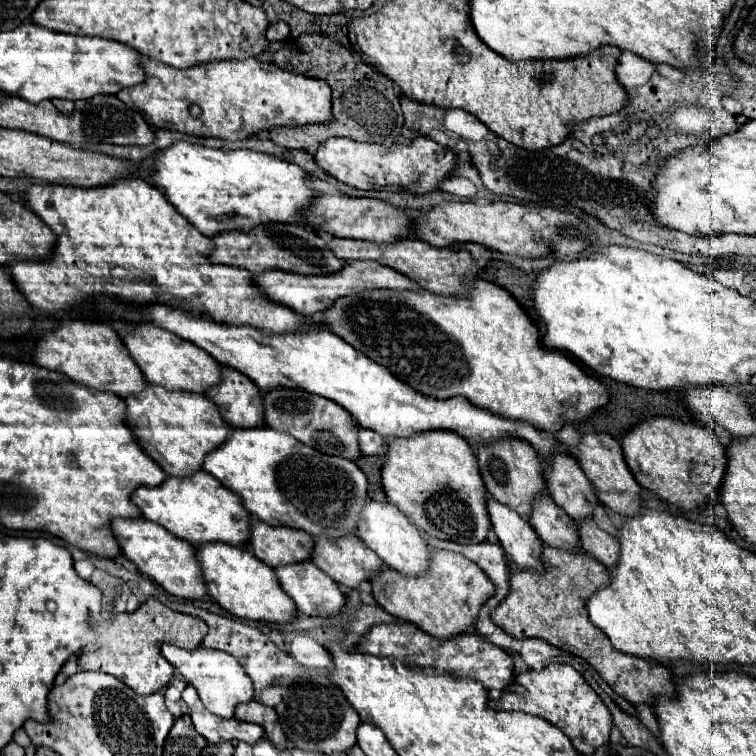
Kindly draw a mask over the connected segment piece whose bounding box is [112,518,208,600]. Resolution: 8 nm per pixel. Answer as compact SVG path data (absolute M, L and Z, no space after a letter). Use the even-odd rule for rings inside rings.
M116 518L112 522L112 532L122 548L122 554L128 560L132 560L142 574L158 582L168 594L186 598L186 600L204 600L208 596L206 580L202 576L196 550L190 542L176 538L168 530L164 530L162 526L156 526L156 522L150 522L146 518L138 518L138 520Z

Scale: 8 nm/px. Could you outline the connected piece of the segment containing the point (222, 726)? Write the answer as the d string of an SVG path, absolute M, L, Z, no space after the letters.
M186 686L186 690L182 692L182 700L190 708L190 718L192 718L196 732L202 734L210 744L240 742L240 740L254 744L256 740L260 740L264 736L264 728L258 724L240 722L236 718L224 720L224 718L218 718L216 714L208 712L208 710L204 710L194 686Z

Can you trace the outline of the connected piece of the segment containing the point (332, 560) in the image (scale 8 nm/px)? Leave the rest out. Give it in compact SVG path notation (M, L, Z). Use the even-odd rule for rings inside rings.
M344 536L342 540L316 538L312 562L346 588L360 588L362 582L370 582L376 572L384 568L384 562L372 552L358 536Z

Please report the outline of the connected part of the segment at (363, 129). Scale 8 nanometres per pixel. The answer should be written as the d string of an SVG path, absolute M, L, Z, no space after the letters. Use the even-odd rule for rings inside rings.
M304 34L296 40L288 38L284 48L274 52L274 64L294 74L326 80L332 88L334 120L328 124L310 124L298 128L272 128L272 142L284 148L306 150L310 154L316 154L320 142L334 136L352 138L360 142L376 142L384 146L392 146L398 142L404 126L404 116L400 110L400 96L396 94L394 84L384 74L378 74L372 66L360 62L344 46L332 42L328 36L322 34Z

